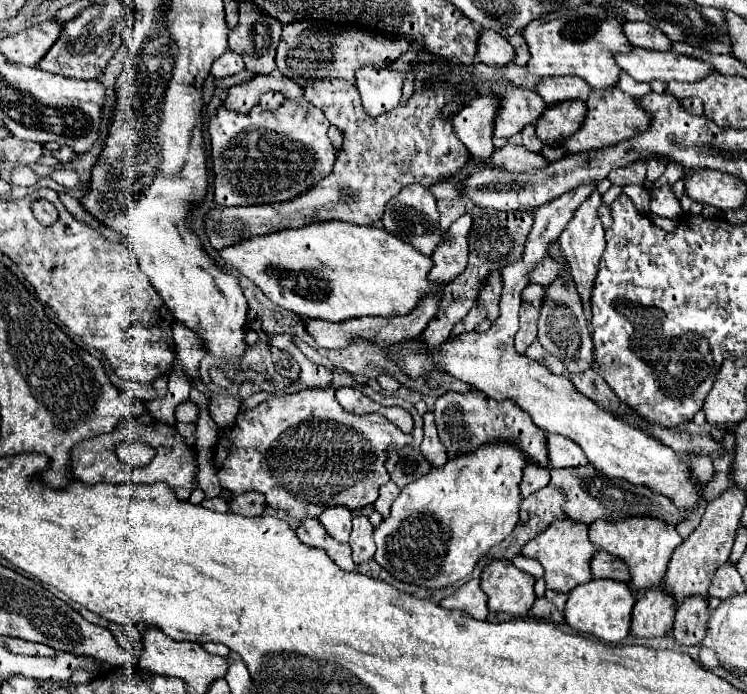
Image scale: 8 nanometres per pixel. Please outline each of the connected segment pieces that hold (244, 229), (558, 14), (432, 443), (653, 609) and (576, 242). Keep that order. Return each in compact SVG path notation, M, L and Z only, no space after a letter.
M339 79L311 81L311 85L305 85L305 99L319 107L345 139L345 151L337 153L331 177L325 177L303 193L303 197L295 197L287 203L213 207L205 215L205 233L211 247L219 251L257 235L327 219L373 225L383 217L387 201L393 199L405 185L421 183L429 187L441 177L453 175L469 159L463 143L451 133L451 119L443 121L439 117L443 101L447 101L447 97L455 91L457 85L429 85L427 89L417 89L407 103L397 105L389 113L369 117L363 113L355 85L347 85L347 81Z
M579 5L579 11L573 7L541 15L525 27L523 37L531 53L527 63L531 75L539 79L577 75L593 89L615 87L621 69L615 65L613 53L625 53L631 49L631 43L623 37L623 21L611 17L611 13L599 13L599 7L593 5Z
M427 411L423 415L423 429L425 429L425 437L423 437L423 443L421 443L421 453L425 455L425 459L433 465L433 467L439 467L439 465L445 465L447 463L447 453L443 449L443 445L439 443L439 437L435 433L435 421L433 421L433 415L431 411Z
M645 589L637 593L637 603L633 607L633 619L631 619L631 635L635 637L667 637L673 627L675 617L675 605L671 597L663 595L663 589Z
M595 189L589 199L585 199L573 213L571 221L567 223L565 231L561 233L559 237L559 245L561 245L561 251L563 251L563 257L567 259L567 263L571 265L571 275L573 275L573 281L577 285L577 291L583 299L583 307L585 307L585 317L591 321L591 307L589 307L589 299L591 299L591 285L595 281L595 273L597 273L597 267L599 267L599 261L601 261L601 255L605 251L605 229L601 225L601 219L599 219L599 207L601 207L601 193Z

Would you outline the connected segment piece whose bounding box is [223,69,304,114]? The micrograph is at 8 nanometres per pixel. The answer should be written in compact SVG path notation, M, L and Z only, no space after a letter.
M277 69L269 75L257 75L253 81L243 83L243 85L233 85L229 87L229 95L225 99L225 109L237 111L237 113L248 113L252 107L258 104L259 97L267 91L278 91L289 97L289 99L297 99L304 93L303 87L295 85L293 81L289 81L287 77L283 77L283 73L279 73Z

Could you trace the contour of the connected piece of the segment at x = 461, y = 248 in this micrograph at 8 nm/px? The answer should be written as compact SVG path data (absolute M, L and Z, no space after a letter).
M467 211L461 215L445 233L443 243L435 249L431 255L433 259L433 269L429 273L429 279L435 285L445 285L451 283L463 269L467 267L469 259L469 233L471 233L473 217Z

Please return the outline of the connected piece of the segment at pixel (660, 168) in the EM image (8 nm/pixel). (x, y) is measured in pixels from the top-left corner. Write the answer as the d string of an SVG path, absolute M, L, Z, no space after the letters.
M651 159L647 161L647 181L653 183L659 179L659 175L665 171L665 163L659 159Z

